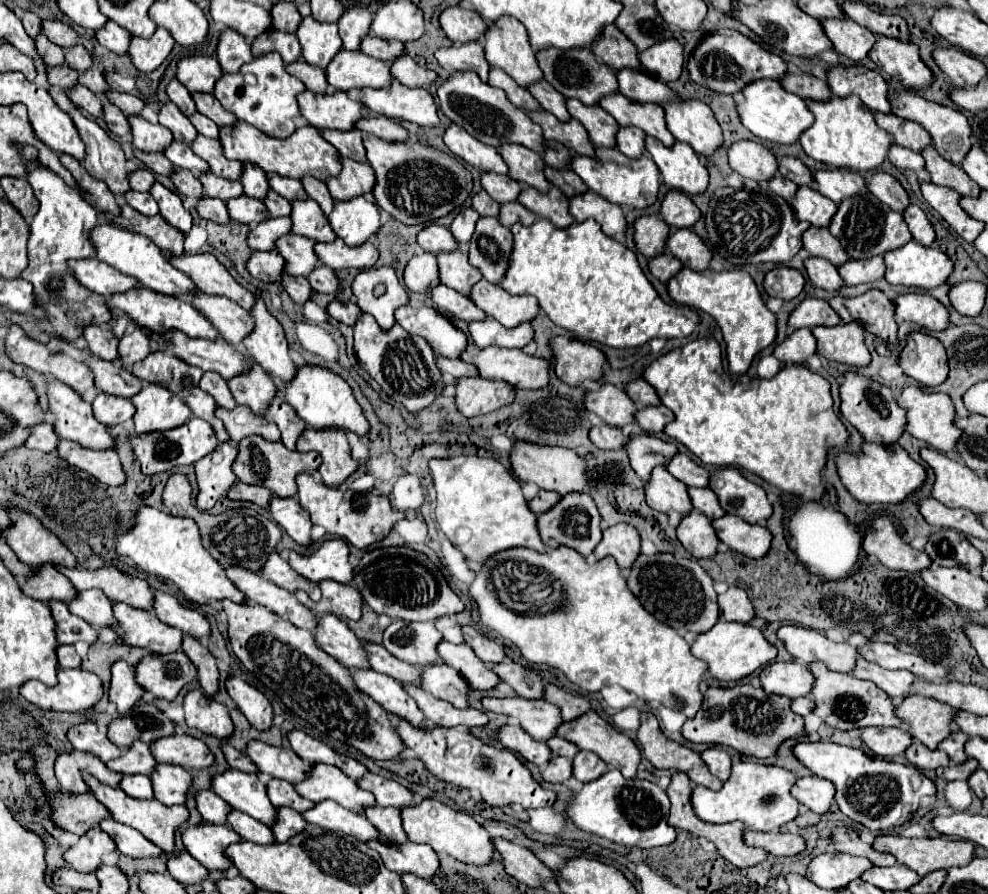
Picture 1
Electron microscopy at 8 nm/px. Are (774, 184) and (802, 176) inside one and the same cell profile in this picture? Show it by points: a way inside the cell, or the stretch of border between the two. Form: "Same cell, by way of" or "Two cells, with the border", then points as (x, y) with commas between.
Two cells, with the border (778, 172), (781, 173), (781, 175), (785, 177), (785, 179), (793, 181), (793, 183), (796, 183), (798, 186)

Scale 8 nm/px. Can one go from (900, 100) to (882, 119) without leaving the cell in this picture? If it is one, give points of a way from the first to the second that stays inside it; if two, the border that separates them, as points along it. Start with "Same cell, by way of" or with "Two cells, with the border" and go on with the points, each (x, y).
Two cells, with the border (891, 112), (893, 112), (895, 115), (898, 115), (899, 117), (910, 119), (911, 121), (920, 123), (929, 132), (929, 135), (931, 135), (932, 144)

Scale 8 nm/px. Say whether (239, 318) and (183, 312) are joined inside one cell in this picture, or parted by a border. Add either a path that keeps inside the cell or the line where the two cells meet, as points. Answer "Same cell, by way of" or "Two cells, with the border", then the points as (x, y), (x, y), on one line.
Two cells, with the border (187, 297), (191, 305), (200, 308), (207, 316), (207, 319), (209, 319), (210, 324), (213, 324), (220, 331), (220, 339)

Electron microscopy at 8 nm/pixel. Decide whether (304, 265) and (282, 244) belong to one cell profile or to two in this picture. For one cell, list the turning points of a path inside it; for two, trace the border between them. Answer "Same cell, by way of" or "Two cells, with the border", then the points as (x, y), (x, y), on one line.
Same cell, by way of (292, 256)

